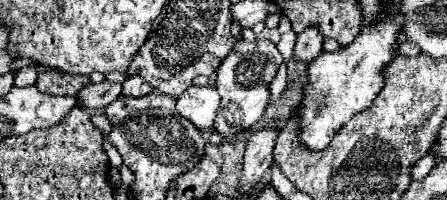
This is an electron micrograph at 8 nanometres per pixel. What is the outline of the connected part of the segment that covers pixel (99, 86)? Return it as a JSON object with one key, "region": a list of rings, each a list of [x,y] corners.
{"region":[[[102,81],[102,83],[92,83],[80,91],[80,105],[86,109],[104,109],[108,103],[116,101],[116,97],[122,95],[122,85],[112,83],[112,81]]]}

